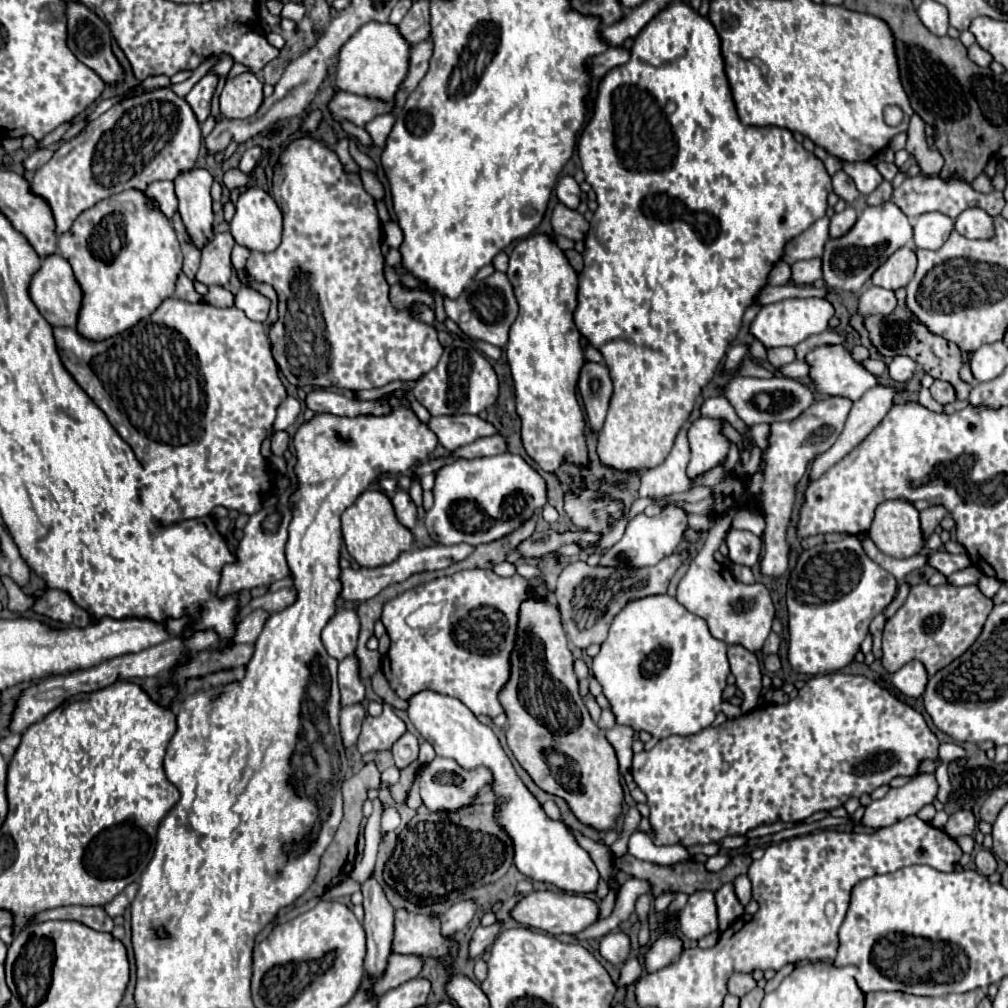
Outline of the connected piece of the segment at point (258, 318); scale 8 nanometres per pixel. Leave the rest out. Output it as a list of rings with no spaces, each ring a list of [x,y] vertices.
[[[241,288],[235,296],[235,306],[239,310],[243,310],[251,320],[255,322],[265,322],[267,320],[267,314],[269,314],[269,306],[271,306],[271,300],[265,298],[263,294],[259,294],[257,290],[251,290],[251,288]]]

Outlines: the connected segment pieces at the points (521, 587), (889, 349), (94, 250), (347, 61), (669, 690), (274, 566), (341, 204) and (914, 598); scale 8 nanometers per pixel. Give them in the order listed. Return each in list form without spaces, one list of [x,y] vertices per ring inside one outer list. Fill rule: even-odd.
[[[473,568],[435,578],[389,600],[381,616],[391,638],[389,652],[383,658],[383,674],[389,686],[403,700],[417,690],[437,690],[439,694],[459,698],[475,716],[487,714],[495,718],[503,712],[497,694],[509,680],[509,654],[517,628],[517,610],[527,596],[529,582],[519,574],[501,578],[493,570]],[[427,602],[443,602],[439,622],[425,630],[409,628],[405,618],[411,610]]]
[[[897,290],[897,298],[899,298],[899,306],[897,310],[889,316],[889,318],[865,318],[865,326],[869,330],[871,342],[877,346],[877,350],[881,352],[881,356],[885,360],[891,360],[893,356],[909,356],[913,358],[929,376],[937,378],[937,380],[945,380],[955,388],[957,400],[967,400],[969,392],[971,392],[971,384],[963,382],[959,378],[959,368],[963,364],[961,358],[961,350],[959,346],[953,346],[953,342],[947,342],[945,338],[937,338],[935,334],[929,334],[929,330],[925,330],[925,326],[921,326],[917,322],[917,318],[913,318],[913,314],[909,314],[909,310],[905,310],[905,290]]]
[[[125,190],[113,194],[93,208],[81,212],[73,222],[71,230],[59,236],[59,254],[71,264],[77,282],[83,288],[83,306],[79,312],[77,332],[89,340],[105,340],[135,326],[141,318],[147,318],[157,306],[175,294],[175,282],[181,274],[181,244],[169,222],[159,210],[159,204],[147,198],[141,190]]]
[[[367,22],[357,30],[357,34],[353,34],[343,44],[339,52],[335,82],[337,88],[343,92],[389,102],[395,96],[397,86],[405,80],[407,70],[409,70],[409,46],[405,46],[405,38],[397,34],[397,28],[379,22]]]
[[[663,594],[663,596],[653,596],[653,598],[641,598],[641,600],[633,600],[629,602],[613,620],[611,628],[609,628],[609,636],[607,640],[601,644],[601,652],[593,658],[593,676],[599,680],[599,684],[603,686],[603,694],[607,696],[607,700],[611,702],[611,708],[613,708],[613,714],[617,716],[617,724],[625,724],[625,726],[631,726],[635,728],[637,732],[645,730],[652,735],[649,742],[645,743],[644,749],[651,749],[659,740],[673,734],[679,734],[679,736],[687,736],[687,734],[697,734],[701,732],[703,728],[707,728],[717,712],[723,712],[728,719],[735,719],[740,716],[740,707],[730,704],[728,701],[721,700],[721,692],[723,688],[727,686],[727,676],[729,676],[729,662],[727,662],[727,644],[713,638],[713,634],[709,632],[707,628],[707,622],[701,618],[701,616],[695,616],[691,614],[685,606],[681,606],[675,598]]]
[[[269,506],[269,508],[263,508],[255,514],[251,514],[251,518],[243,530],[245,534],[235,550],[237,560],[233,564],[223,566],[223,574],[221,574],[221,582],[219,582],[219,590],[217,590],[219,598],[239,594],[241,590],[251,590],[255,586],[269,586],[269,584],[289,576],[287,560],[283,554],[283,548],[287,542],[289,518],[291,518],[289,506]]]
[[[303,136],[293,140],[287,150],[281,154],[277,166],[275,166],[275,176],[273,176],[273,198],[283,214],[283,242],[275,252],[269,254],[261,254],[261,252],[251,252],[245,272],[255,280],[255,282],[265,282],[271,284],[279,296],[279,320],[269,328],[269,340],[271,340],[271,348],[273,348],[273,358],[279,364],[283,376],[293,384],[293,386],[311,386],[311,388],[327,388],[327,386],[337,386],[345,392],[357,392],[357,390],[371,390],[371,388],[383,388],[385,384],[393,382],[393,380],[417,380],[419,376],[427,374],[433,366],[437,366],[441,354],[443,354],[443,346],[437,340],[437,332],[433,326],[419,322],[411,308],[405,310],[397,310],[391,300],[389,300],[389,284],[385,280],[385,256],[381,252],[381,242],[383,242],[383,230],[381,230],[381,220],[377,216],[377,208],[375,208],[375,200],[365,192],[359,174],[347,174],[337,158],[337,154],[333,150],[329,150],[325,144]],[[359,198],[357,204],[353,204],[351,200]],[[301,280],[309,280],[307,286],[299,284]]]
[[[921,582],[911,586],[907,600],[887,620],[883,630],[883,666],[897,672],[911,660],[921,660],[929,676],[959,658],[981,634],[981,628],[993,608],[993,600],[983,596],[977,586],[929,586]]]

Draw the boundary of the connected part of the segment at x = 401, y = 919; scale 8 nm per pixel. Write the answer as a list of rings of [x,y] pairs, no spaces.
[[[405,910],[395,912],[395,940],[393,952],[397,954],[421,954],[421,956],[445,956],[451,960],[457,944],[451,938],[441,936],[439,916],[405,914]]]

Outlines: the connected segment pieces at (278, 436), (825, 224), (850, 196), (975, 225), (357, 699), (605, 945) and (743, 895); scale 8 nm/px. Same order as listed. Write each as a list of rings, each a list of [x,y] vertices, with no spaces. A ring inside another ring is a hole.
[[[275,432],[271,438],[271,452],[275,456],[283,456],[283,452],[289,448],[289,434],[287,432]]]
[[[819,218],[811,228],[807,228],[803,234],[787,242],[781,260],[787,264],[795,264],[799,260],[811,260],[819,258],[821,250],[829,238],[829,218]]]
[[[839,170],[839,172],[833,176],[833,192],[835,192],[839,198],[843,198],[847,204],[851,204],[855,198],[861,196],[859,190],[857,190],[857,186],[855,186],[855,182],[853,182],[843,170]]]
[[[967,208],[955,218],[955,230],[967,238],[991,238],[993,218],[977,208]]]
[[[353,656],[339,662],[339,692],[341,692],[341,706],[361,704],[365,698],[365,688],[357,674],[357,658]]]
[[[609,932],[599,942],[599,954],[611,964],[623,964],[629,956],[629,936],[625,932]]]
[[[741,874],[741,876],[737,876],[737,878],[733,880],[733,886],[735,886],[735,892],[737,892],[739,902],[741,902],[743,906],[747,906],[749,900],[751,900],[751,882],[749,882],[749,878],[747,878],[745,874]]]

